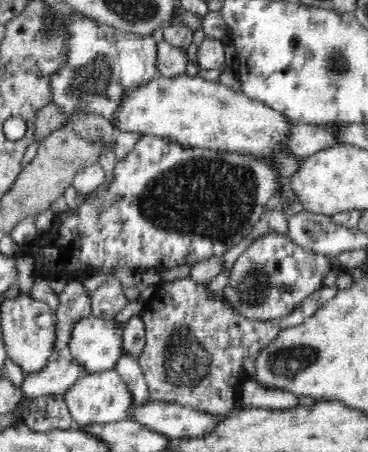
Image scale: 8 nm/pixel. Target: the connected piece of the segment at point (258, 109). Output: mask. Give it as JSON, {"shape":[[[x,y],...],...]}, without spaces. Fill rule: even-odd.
{"shape":[[[199,75],[167,78],[156,76],[152,81],[126,92],[111,119],[117,133],[131,131],[141,135],[169,138],[182,146],[211,150],[238,151],[257,157],[272,157],[280,173],[282,200],[293,199],[289,177],[297,171],[299,161],[285,154],[281,147],[288,135],[288,120],[274,109],[235,92],[218,82],[205,81]]]}

